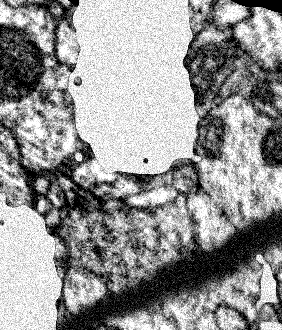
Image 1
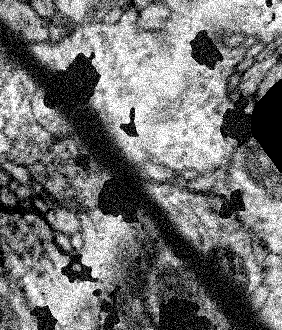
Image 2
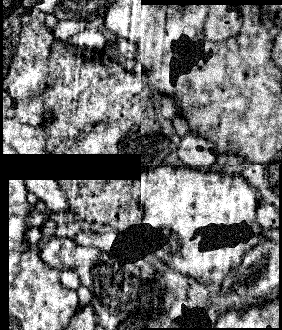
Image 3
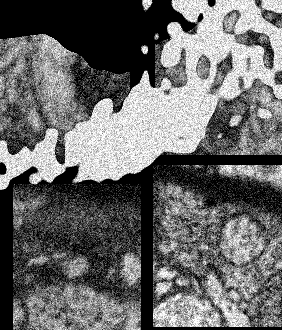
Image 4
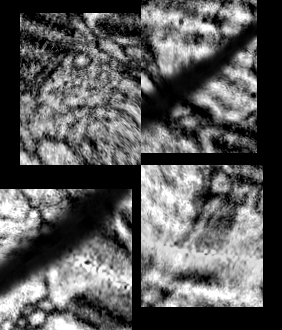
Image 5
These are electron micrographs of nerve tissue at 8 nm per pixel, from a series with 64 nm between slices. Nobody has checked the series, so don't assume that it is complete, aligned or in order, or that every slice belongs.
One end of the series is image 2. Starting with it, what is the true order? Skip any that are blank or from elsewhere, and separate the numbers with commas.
2, 4, 1, 3, 5

